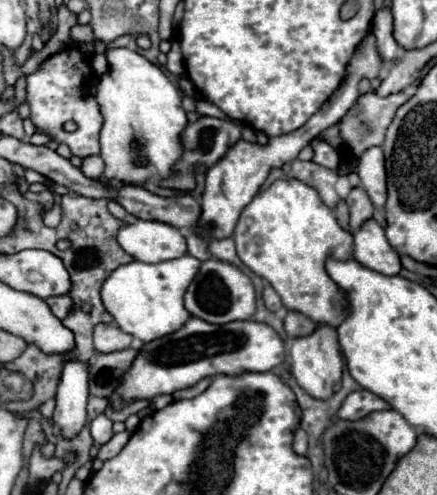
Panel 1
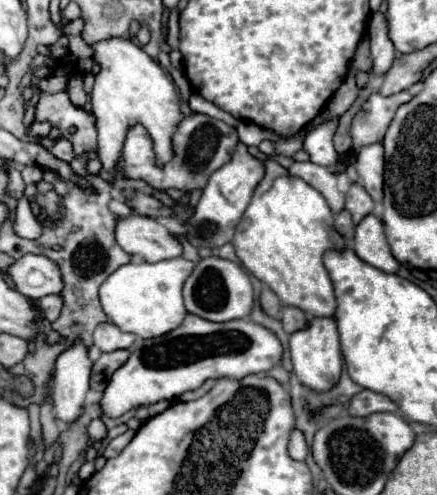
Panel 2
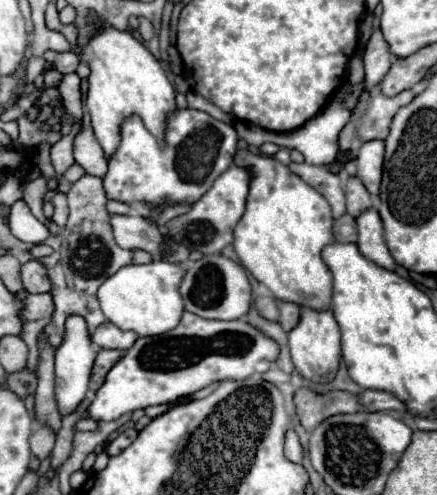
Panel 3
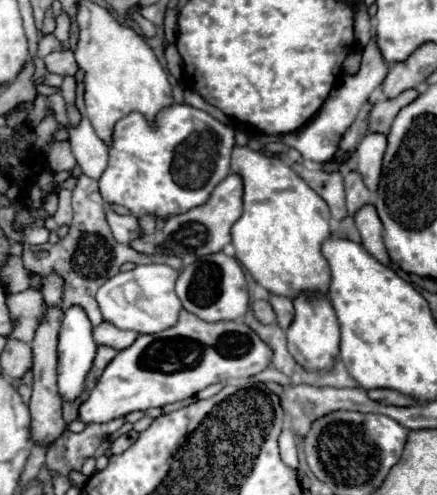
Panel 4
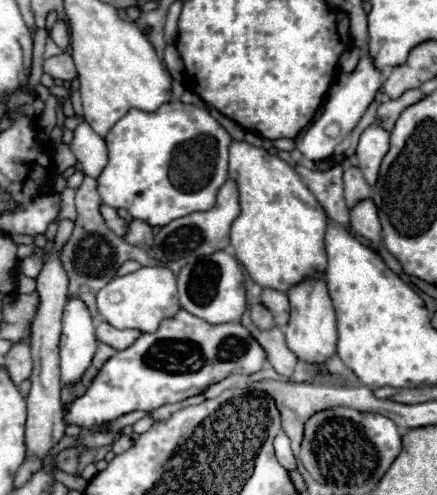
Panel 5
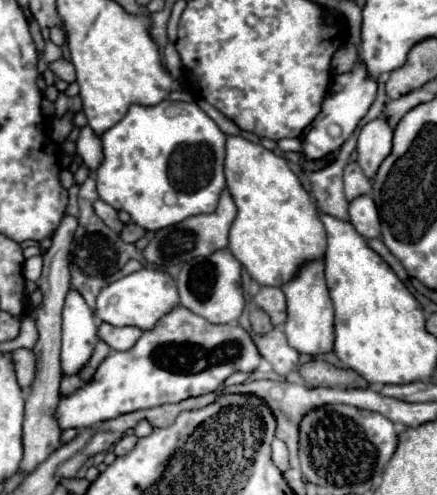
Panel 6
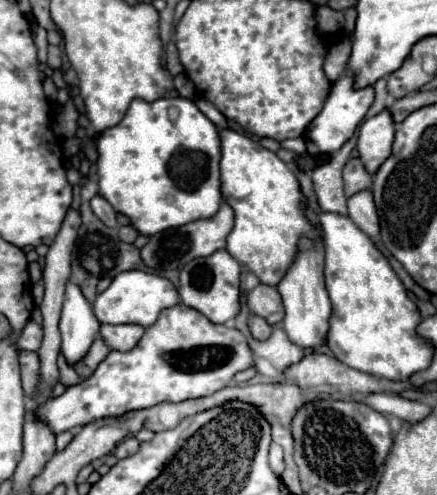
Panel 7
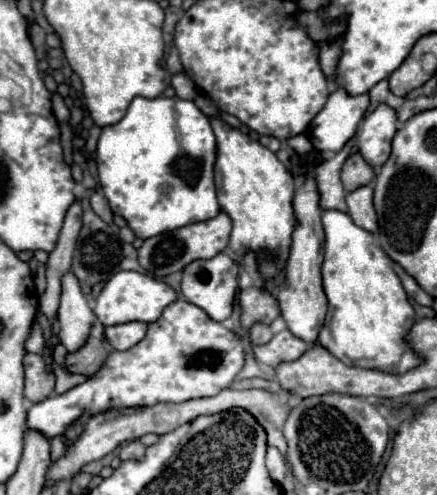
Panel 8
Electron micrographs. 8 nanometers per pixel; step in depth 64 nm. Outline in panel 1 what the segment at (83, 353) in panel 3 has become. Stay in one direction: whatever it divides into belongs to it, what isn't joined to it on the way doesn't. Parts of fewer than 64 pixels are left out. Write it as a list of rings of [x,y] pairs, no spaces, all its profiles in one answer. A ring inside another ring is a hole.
[[[66,362],[62,370],[62,378],[56,392],[56,410],[54,410],[54,424],[60,428],[62,438],[72,440],[80,434],[86,424],[86,402],[88,402],[88,370],[82,362]]]

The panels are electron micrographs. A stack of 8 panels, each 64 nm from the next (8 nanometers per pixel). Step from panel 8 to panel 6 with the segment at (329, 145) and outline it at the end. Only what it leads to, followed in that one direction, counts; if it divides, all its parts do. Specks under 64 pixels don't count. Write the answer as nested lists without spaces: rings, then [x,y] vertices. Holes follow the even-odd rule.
[[[358,62],[350,72],[338,74],[328,88],[328,96],[324,98],[320,114],[302,136],[302,154],[310,160],[318,160],[328,156],[336,148],[340,148],[356,130],[358,122],[366,116],[370,104],[376,98],[376,90],[378,90],[378,82],[372,76],[368,76],[368,70],[364,68],[362,62]]]

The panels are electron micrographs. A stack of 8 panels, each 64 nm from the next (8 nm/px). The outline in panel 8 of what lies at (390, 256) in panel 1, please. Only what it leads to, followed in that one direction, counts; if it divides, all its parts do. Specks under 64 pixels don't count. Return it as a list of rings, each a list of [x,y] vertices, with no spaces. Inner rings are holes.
[[[362,186],[346,196],[348,214],[352,216],[354,224],[376,234],[378,232],[378,220],[372,206],[372,186]]]

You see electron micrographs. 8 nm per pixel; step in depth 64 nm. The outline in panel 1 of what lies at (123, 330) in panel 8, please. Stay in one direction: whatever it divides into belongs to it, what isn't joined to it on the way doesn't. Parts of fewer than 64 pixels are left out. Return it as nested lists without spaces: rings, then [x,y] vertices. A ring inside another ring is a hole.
[[[96,324],[94,328],[94,348],[98,352],[116,352],[128,348],[132,342],[132,336],[122,332],[114,324]]]

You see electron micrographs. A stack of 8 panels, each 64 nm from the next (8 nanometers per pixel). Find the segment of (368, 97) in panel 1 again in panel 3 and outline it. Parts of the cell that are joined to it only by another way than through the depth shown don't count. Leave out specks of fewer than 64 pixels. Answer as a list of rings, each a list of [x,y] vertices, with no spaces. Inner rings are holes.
[[[404,90],[392,98],[386,98],[382,94],[374,96],[370,100],[370,106],[366,110],[366,114],[362,116],[360,120],[360,126],[358,126],[358,138],[362,142],[368,142],[368,140],[384,140],[388,136],[388,128],[390,128],[390,122],[394,118],[394,114],[398,112],[398,108],[410,104],[414,98],[412,90]]]

